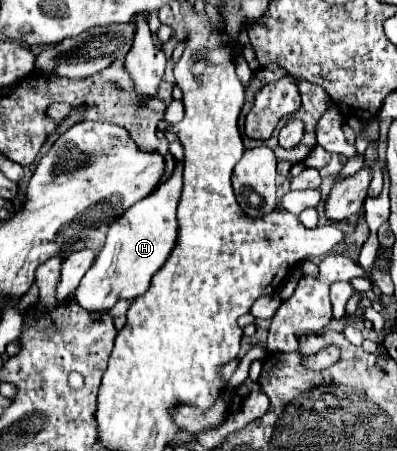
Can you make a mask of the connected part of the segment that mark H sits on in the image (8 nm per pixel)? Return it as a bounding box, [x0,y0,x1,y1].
[75,139,183,311]

